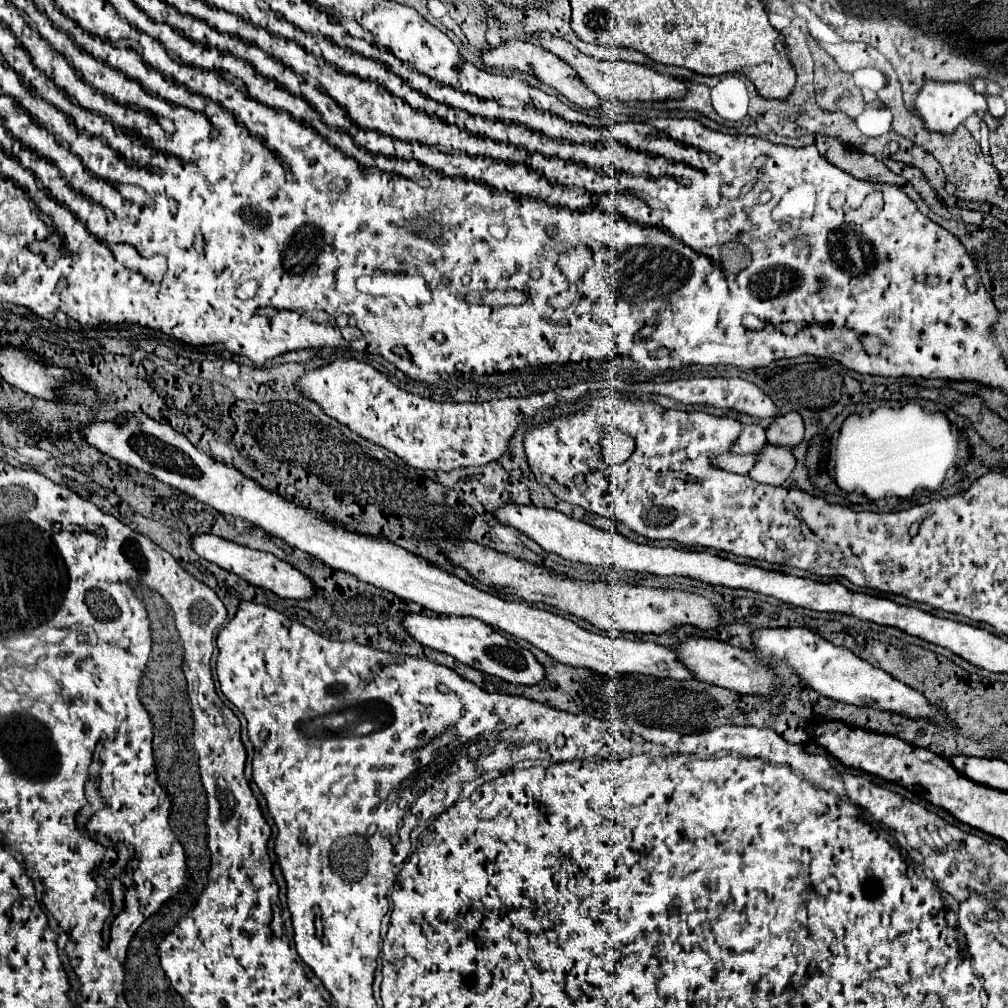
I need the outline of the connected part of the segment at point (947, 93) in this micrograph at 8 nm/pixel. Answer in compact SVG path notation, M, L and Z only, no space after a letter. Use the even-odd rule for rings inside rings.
M926 81L922 91L918 93L914 109L916 109L920 121L924 123L924 127L928 131L950 135L972 113L986 113L988 111L988 103L986 103L986 97L974 93L970 83L936 83L936 81Z

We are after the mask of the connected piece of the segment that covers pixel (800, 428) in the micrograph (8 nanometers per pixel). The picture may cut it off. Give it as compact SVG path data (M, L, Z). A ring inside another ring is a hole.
M796 411L778 415L765 430L768 441L786 447L796 447L800 441L790 441L790 439L804 439L804 431L804 421Z

